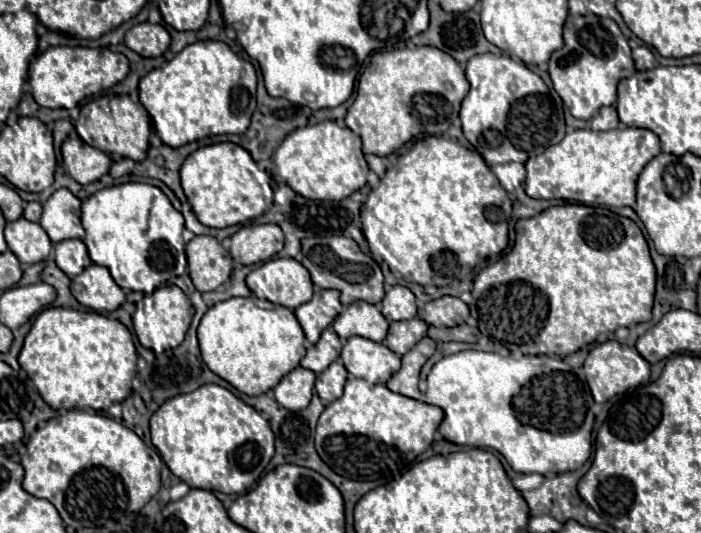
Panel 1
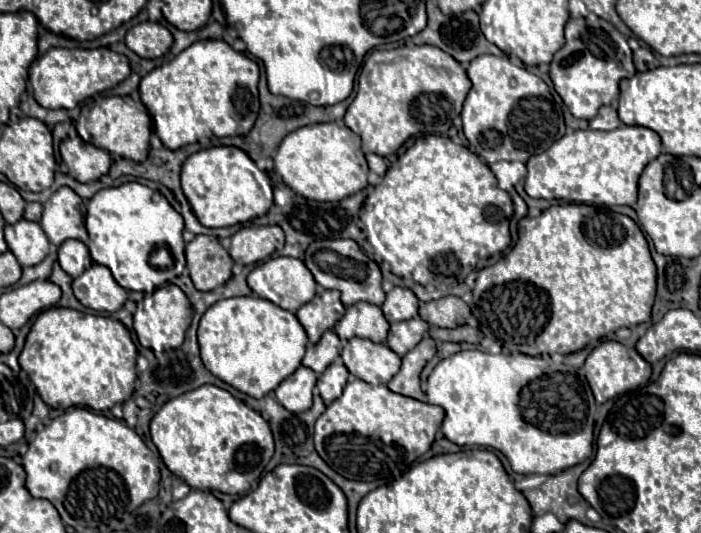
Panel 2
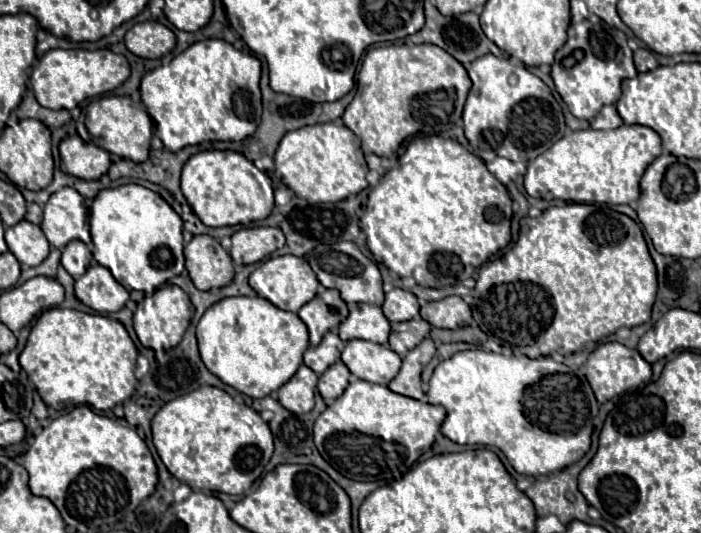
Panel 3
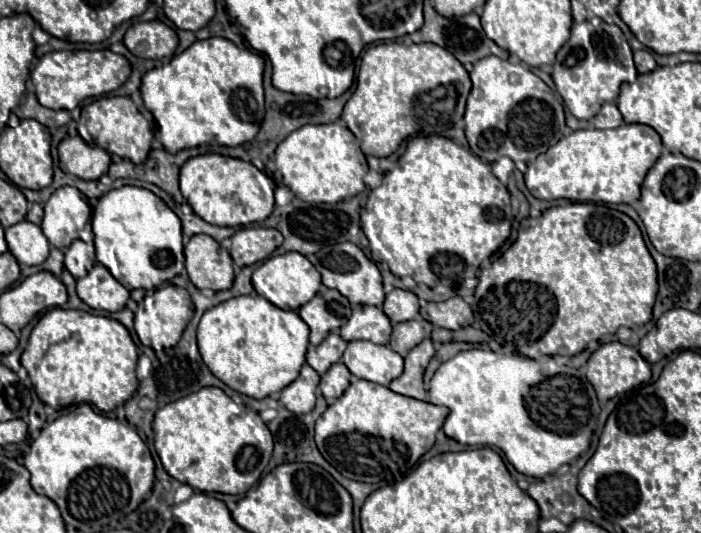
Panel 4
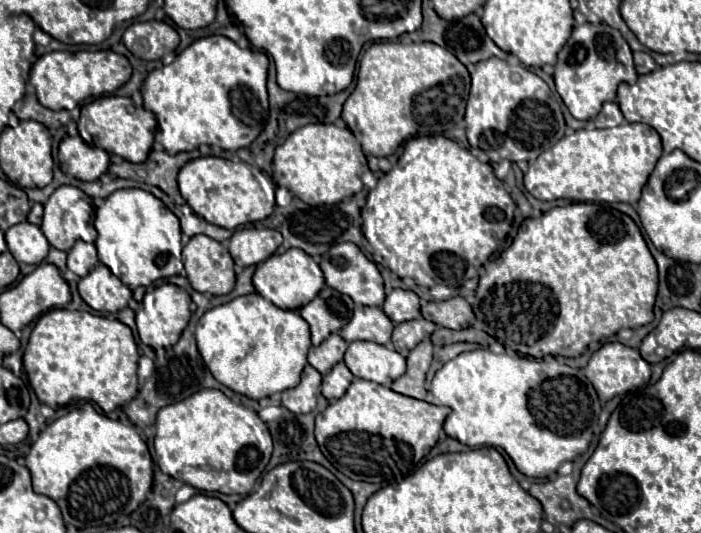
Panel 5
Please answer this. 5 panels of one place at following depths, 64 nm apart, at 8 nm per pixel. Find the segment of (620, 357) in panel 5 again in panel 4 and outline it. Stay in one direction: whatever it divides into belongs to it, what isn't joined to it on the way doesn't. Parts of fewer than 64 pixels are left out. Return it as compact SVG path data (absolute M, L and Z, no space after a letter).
M608 342L602 344L590 358L586 364L586 378L590 380L590 384L594 386L600 404L604 404L606 400L614 398L616 394L624 394L632 388L638 388L642 384L650 382L650 364L638 354L636 348L624 346L620 342Z

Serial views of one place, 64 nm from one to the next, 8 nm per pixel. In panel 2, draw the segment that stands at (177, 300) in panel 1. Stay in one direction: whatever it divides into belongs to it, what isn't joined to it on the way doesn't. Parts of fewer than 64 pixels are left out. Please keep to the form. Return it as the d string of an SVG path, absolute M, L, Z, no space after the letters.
M166 284L152 294L145 294L142 306L134 314L134 330L136 330L138 342L144 348L150 348L154 352L166 352L182 344L184 334L190 326L190 320L192 320L192 306L186 294L178 286Z

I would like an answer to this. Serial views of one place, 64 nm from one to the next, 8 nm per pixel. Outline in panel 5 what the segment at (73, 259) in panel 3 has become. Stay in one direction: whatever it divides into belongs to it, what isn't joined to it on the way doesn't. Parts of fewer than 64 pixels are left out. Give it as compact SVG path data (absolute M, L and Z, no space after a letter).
M78 240L68 250L68 268L74 274L86 276L96 264L98 264L98 256L96 256L96 246L94 244L86 244L86 242Z

